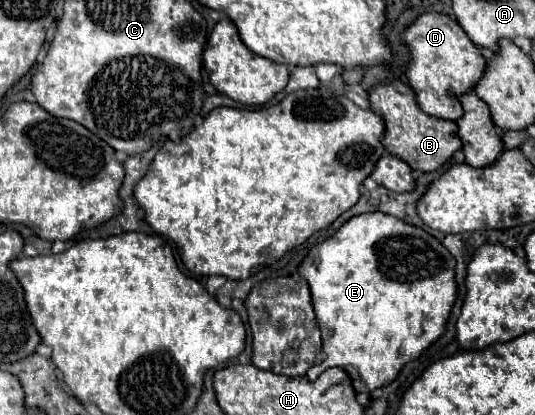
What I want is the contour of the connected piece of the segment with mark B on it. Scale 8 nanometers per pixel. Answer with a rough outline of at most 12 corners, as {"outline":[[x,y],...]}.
{"outline":[[408,84],[368,90],[382,146],[432,172],[462,148],[456,122],[424,114]]}

